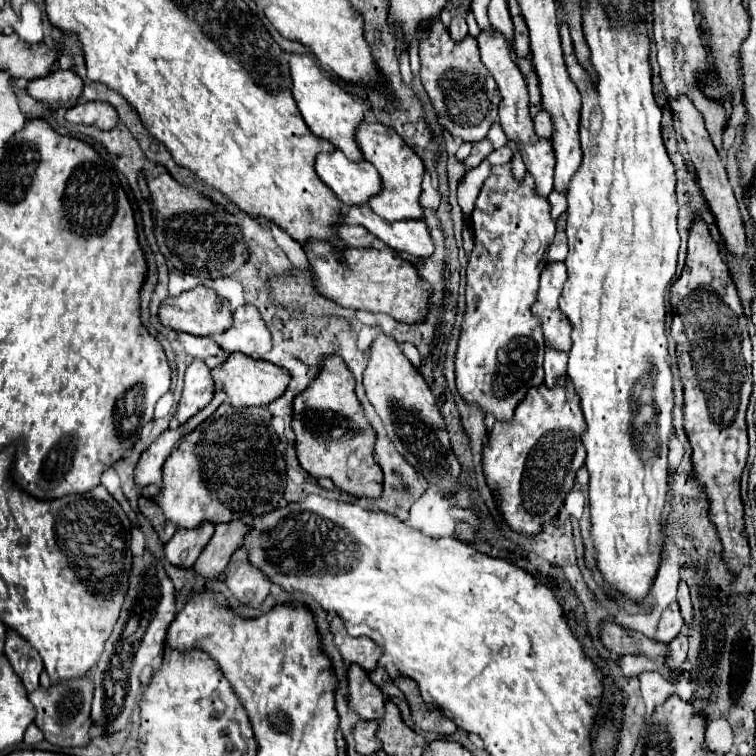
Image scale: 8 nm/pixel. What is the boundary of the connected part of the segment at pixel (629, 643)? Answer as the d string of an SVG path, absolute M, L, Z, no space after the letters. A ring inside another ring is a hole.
M602 621L600 627L602 645L614 655L646 655L646 657L664 657L668 647L662 643L650 641L644 633L634 629L624 629L614 621Z

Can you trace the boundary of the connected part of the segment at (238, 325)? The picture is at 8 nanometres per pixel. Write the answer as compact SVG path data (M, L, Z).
M242 305L232 313L232 327L226 329L214 341L226 353L246 353L248 357L260 359L264 353L272 349L268 327L264 325L260 313L254 305Z

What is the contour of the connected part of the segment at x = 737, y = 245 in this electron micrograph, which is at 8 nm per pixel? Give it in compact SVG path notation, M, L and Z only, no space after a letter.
M678 97L678 99L670 99L670 105L672 109L678 113L680 117L680 125L682 125L682 137L688 145L688 155L696 167L696 173L698 173L698 185L710 205L710 211L714 213L714 219L716 219L716 225L718 225L718 231L722 235L722 241L724 245L728 247L730 255L736 257L738 261L742 261L744 253L746 253L746 233L744 233L744 223L742 223L742 217L740 217L740 211L738 211L738 203L736 203L736 197L734 197L734 191L732 191L732 185L726 177L726 171L724 171L724 165L720 161L720 155L716 153L710 137L708 137L708 131L704 127L704 119L702 115L698 113L698 109L692 105L692 101L688 97Z

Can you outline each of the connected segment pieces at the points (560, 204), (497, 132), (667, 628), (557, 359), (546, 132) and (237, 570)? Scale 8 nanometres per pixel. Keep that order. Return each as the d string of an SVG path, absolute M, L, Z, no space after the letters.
M552 191L552 193L548 195L548 201L550 201L552 219L556 221L556 219L566 211L566 195L564 195L564 193L558 193L558 191Z
M493 124L490 128L487 137L493 144L494 149L498 149L507 144L507 137L503 134L503 130L499 124Z
M672 601L660 617L656 639L662 643L670 643L672 639L676 639L676 635L680 635L682 627L684 627L684 619L680 615L680 605L678 601Z
M546 349L546 359L544 359L544 371L546 371L546 385L552 389L558 385L558 381L564 377L564 369L568 363L568 355L566 353L558 353L558 351L550 351Z
M540 109L536 115L534 115L534 129L536 129L536 135L538 137L550 137L552 135L552 121L550 121L550 115Z
M238 549L228 563L228 571L224 575L226 587L238 599L240 605L260 607L262 601L270 593L270 581L266 581L250 563L244 549Z

